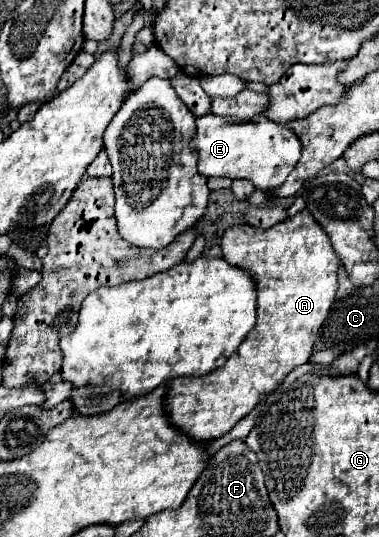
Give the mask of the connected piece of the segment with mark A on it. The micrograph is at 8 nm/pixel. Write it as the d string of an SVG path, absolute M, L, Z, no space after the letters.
M306 208L268 230L254 228L248 224L232 226L224 232L220 248L222 258L228 264L244 268L254 278L258 292L256 326L248 332L236 354L228 358L228 364L224 364L224 368L218 368L216 372L212 372L212 376L184 376L184 380L170 380L164 396L164 408L170 424L174 424L174 428L184 432L188 438L204 444L230 432L242 418L246 418L260 404L264 396L274 392L296 366L308 362L318 332L328 318L338 290L336 272L340 258L334 252L328 234L316 224L316 220Z

